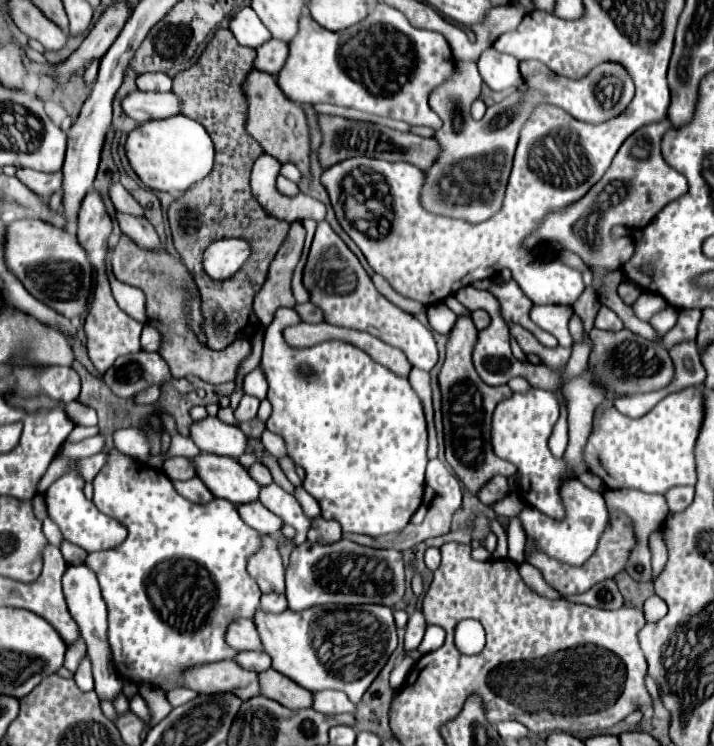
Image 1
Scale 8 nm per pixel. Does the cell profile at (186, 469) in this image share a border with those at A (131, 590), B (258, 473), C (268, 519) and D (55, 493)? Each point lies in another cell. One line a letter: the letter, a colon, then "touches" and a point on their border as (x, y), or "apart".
A: touches (166, 475)
B: apart
C: apart
D: apart

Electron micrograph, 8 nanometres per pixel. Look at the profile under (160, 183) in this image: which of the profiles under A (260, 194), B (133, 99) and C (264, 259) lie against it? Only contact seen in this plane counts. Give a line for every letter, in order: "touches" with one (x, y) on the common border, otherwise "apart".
A: apart
B: touches (157, 118)
C: touches (212, 144)

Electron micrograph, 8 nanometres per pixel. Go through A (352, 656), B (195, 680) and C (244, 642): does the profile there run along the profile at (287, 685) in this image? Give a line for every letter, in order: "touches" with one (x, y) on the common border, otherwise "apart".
A: touches (291, 679)
B: touches (258, 683)
C: apart

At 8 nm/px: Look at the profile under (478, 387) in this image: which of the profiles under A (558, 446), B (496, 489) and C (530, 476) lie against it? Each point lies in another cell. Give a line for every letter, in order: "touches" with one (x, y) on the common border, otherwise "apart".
A: apart
B: touches (491, 478)
C: touches (490, 438)

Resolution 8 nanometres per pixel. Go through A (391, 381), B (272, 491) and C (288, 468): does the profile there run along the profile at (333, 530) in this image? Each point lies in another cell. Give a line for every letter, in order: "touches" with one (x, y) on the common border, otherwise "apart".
A: touches (336, 522)
B: touches (308, 529)
C: apart

